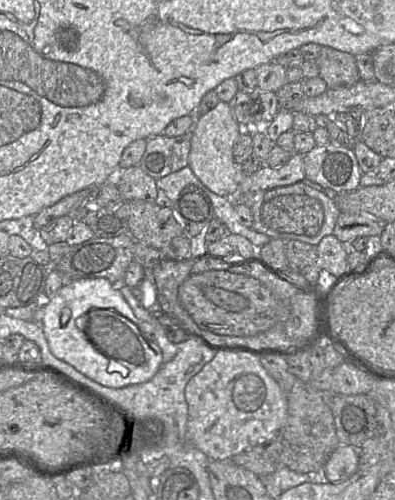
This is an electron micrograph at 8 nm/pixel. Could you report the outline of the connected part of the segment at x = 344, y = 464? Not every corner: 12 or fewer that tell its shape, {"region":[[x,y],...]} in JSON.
{"region":[[338,444],[323,466],[329,483],[359,468],[358,450]]}

